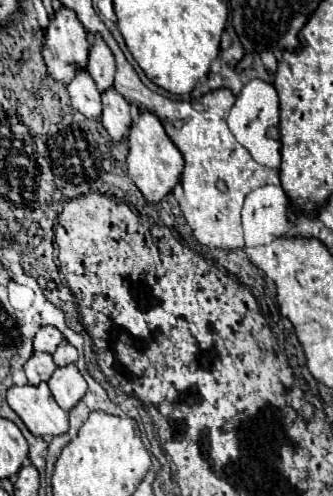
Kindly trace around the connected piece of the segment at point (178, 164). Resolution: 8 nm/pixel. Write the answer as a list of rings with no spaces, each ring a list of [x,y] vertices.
[[[141,113],[137,123],[129,131],[129,155],[127,155],[127,173],[133,179],[135,187],[141,191],[147,203],[161,203],[167,193],[175,189],[183,171],[183,155],[167,137],[161,121],[153,113]]]

